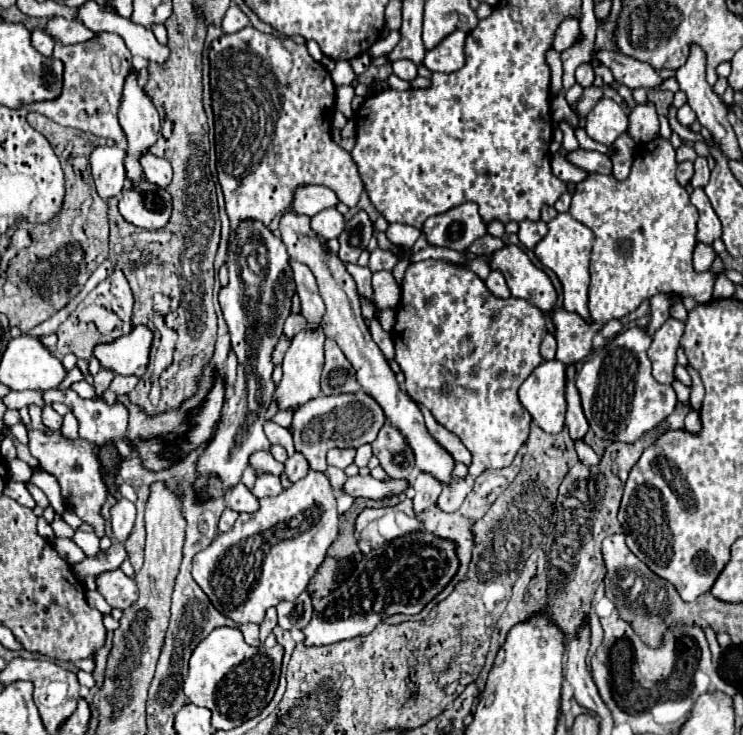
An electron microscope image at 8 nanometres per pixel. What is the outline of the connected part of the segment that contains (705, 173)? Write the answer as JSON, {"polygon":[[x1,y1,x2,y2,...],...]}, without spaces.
{"polygon":[[699,157,695,161,695,175,691,179,691,185,693,187,705,187,709,181,709,167,707,167,707,159,705,157]]}

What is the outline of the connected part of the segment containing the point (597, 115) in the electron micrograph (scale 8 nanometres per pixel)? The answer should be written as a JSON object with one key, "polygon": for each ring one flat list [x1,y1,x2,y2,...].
{"polygon":[[599,99,597,105,587,115,587,135,593,141,599,141,603,145,611,145,619,135,627,131,629,119,621,105,617,105,613,99]]}

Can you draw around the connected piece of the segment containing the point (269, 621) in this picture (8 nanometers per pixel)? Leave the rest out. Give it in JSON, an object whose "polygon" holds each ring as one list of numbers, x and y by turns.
{"polygon":[[271,607,271,609,267,609,267,617,265,617,265,621,261,623,261,635,259,635,259,639,265,641,267,635,269,635,275,627,277,627,277,611,275,611,275,607]]}

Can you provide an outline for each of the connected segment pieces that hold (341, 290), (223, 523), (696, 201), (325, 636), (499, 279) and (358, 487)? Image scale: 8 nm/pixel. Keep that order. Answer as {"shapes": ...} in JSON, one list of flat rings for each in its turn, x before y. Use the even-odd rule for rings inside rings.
{"shapes":[[[285,211,283,217,281,217,281,223,279,223,279,231,281,231,281,239,287,247,289,257,299,261,299,263,305,263,317,279,319,293,321,293,321,297,325,301,325,307,327,307,327,311,323,315,323,321,321,321,321,327,323,327,325,335,333,337,337,341,337,345,341,347,345,357,355,367,359,385,365,389,365,393,369,393,383,407,383,411,387,415,387,421,391,425,395,425,407,437,407,441,409,441,409,445,413,447,413,453,415,453,417,469,425,471,425,473,431,473,441,483,449,481,451,479,451,469,453,469,453,457,447,451,443,451,435,443,435,439,427,433,419,407,409,399,409,395,405,391,399,389,395,373,391,371,385,355,381,353,377,343,371,339,369,329,363,325,363,317,361,317,361,309,359,309,359,293,357,293,355,281,347,273,343,261,335,253,329,253,325,241,309,227,309,217]],[[227,507,227,509,223,511,223,515,221,515,221,519,219,519,219,531,221,531,221,533,225,533,225,531,229,531,229,529,233,527,233,523,237,521,237,517,239,517,239,513]],[[695,189,691,193,691,203,699,211,699,221,697,221,697,241,711,245,715,239,721,237,721,223,705,195,703,189]],[[407,533,399,539,377,547,365,555,351,577,319,599,309,625,303,629,305,645,329,645,357,635,367,635,375,625,393,613,419,613,455,575,457,557,451,541,443,541,431,533]],[[491,271,491,275,487,277,485,285,487,285,487,289,489,289,495,297,507,299,511,296,510,289,499,271]],[[371,475,347,477,343,491,351,497,365,497,365,499,383,499,391,495,399,495,409,487,407,479,377,480]]]}

